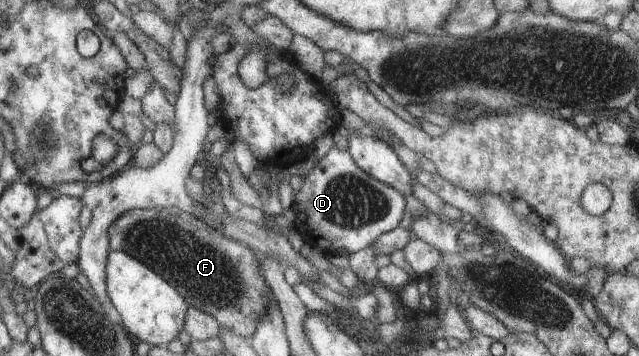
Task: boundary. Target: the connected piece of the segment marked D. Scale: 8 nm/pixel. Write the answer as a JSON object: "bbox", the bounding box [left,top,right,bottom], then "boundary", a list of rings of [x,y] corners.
{"bbox":[294,146,405,253],"boundary":[[[332,146],[304,176],[302,186],[294,190],[295,229],[302,240],[318,246],[324,253],[351,253],[370,247],[382,234],[399,226],[405,211],[405,200],[392,186],[386,186],[362,172],[347,150]]]}

